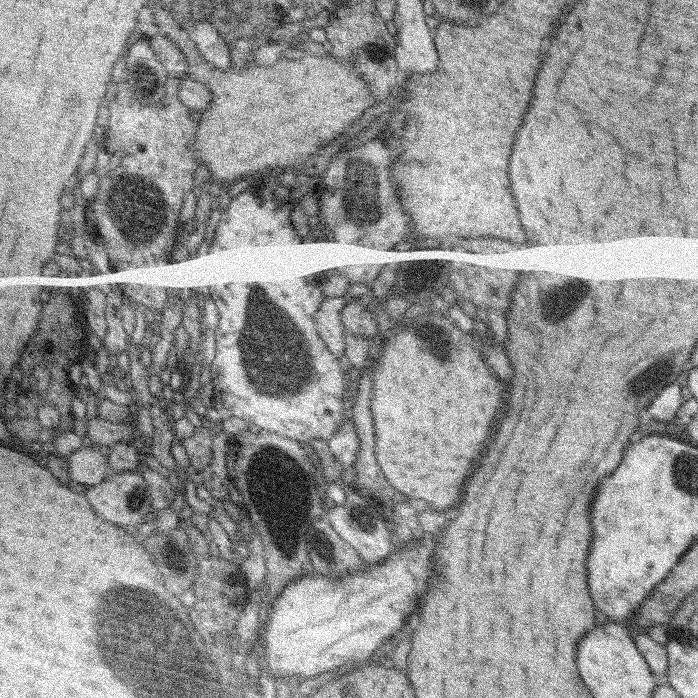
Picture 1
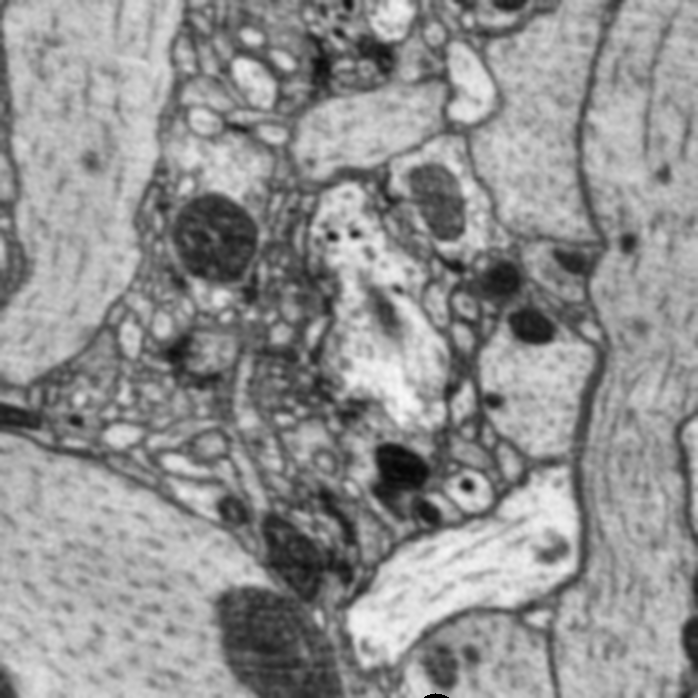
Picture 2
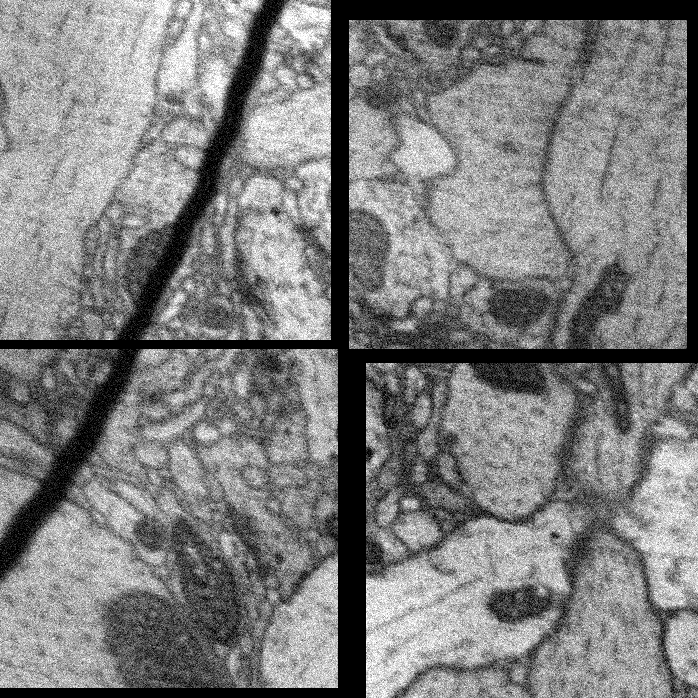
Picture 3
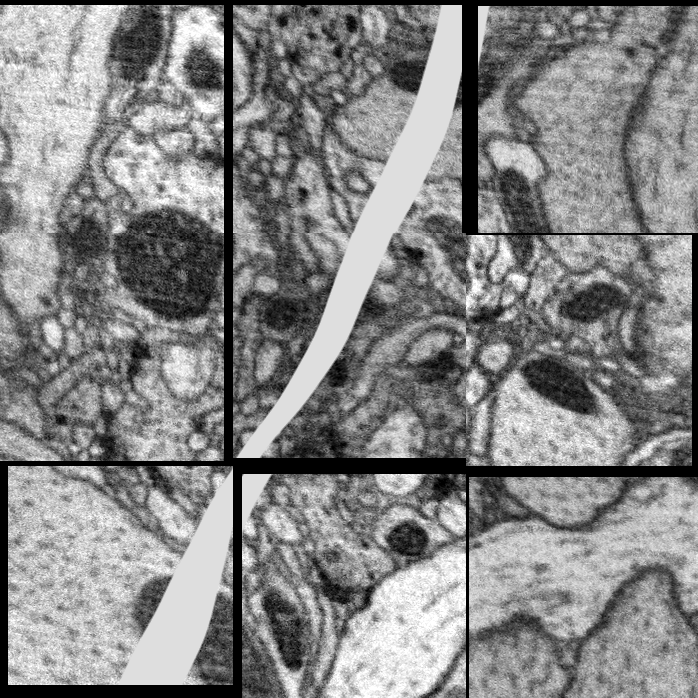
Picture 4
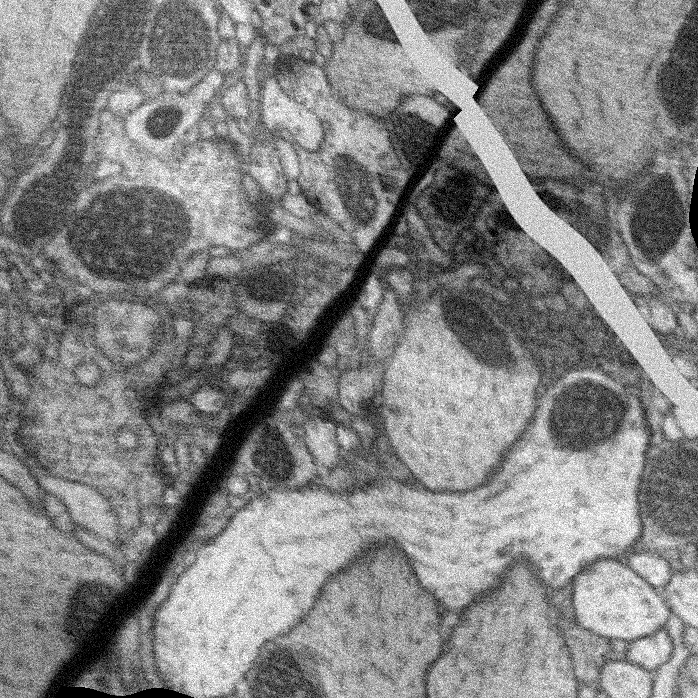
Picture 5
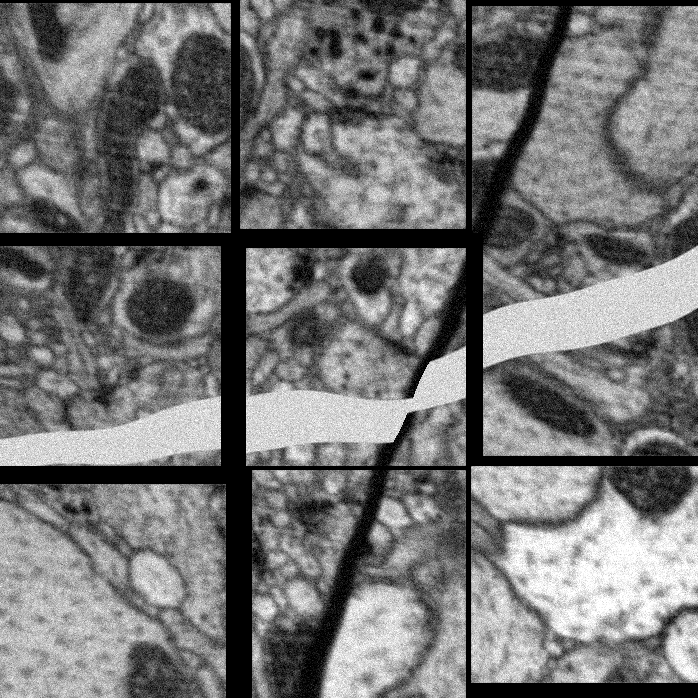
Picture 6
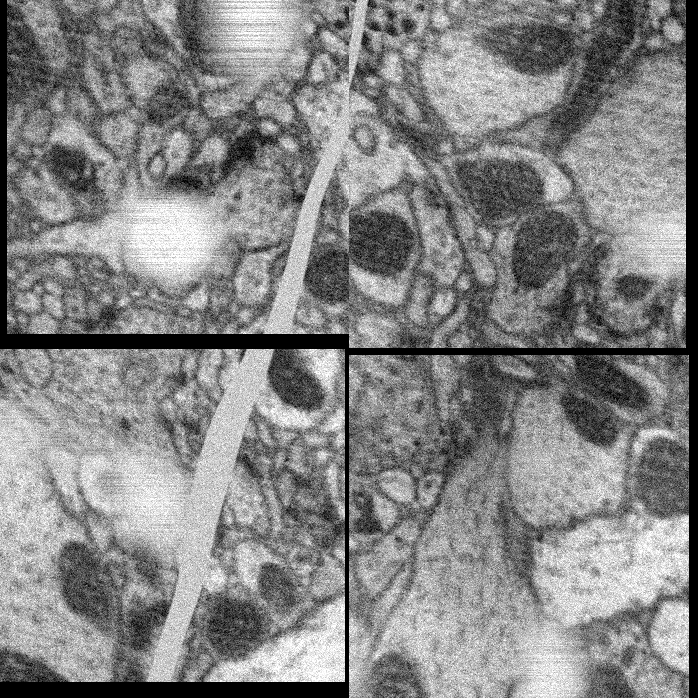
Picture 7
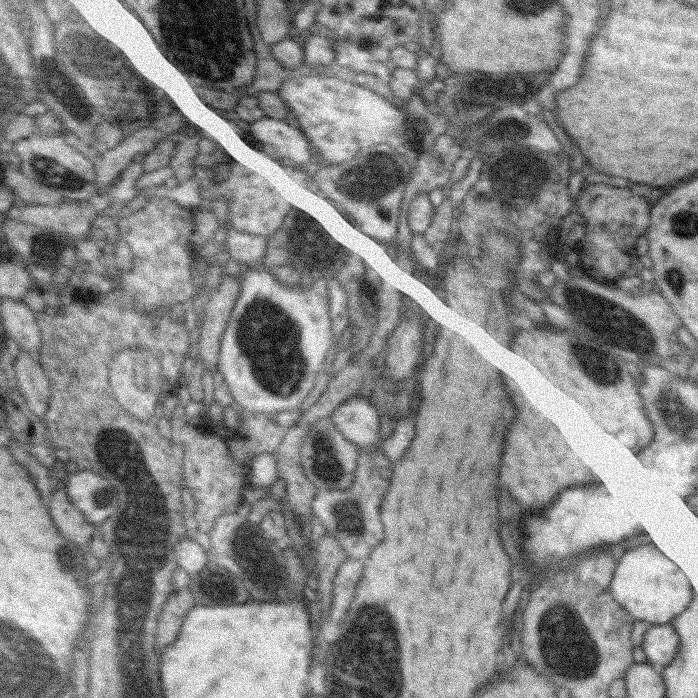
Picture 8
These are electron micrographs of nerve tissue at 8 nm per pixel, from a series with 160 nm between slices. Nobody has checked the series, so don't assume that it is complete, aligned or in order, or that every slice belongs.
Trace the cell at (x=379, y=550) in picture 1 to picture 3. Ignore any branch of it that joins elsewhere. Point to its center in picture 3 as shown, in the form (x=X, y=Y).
(x=421, y=530)

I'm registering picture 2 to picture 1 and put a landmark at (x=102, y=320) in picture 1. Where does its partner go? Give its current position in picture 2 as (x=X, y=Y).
(x=173, y=335)

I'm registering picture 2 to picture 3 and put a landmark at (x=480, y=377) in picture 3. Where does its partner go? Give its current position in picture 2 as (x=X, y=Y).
(x=524, y=334)

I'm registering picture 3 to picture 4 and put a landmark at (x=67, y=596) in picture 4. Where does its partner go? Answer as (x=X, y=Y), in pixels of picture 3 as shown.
(x=10, y=602)

